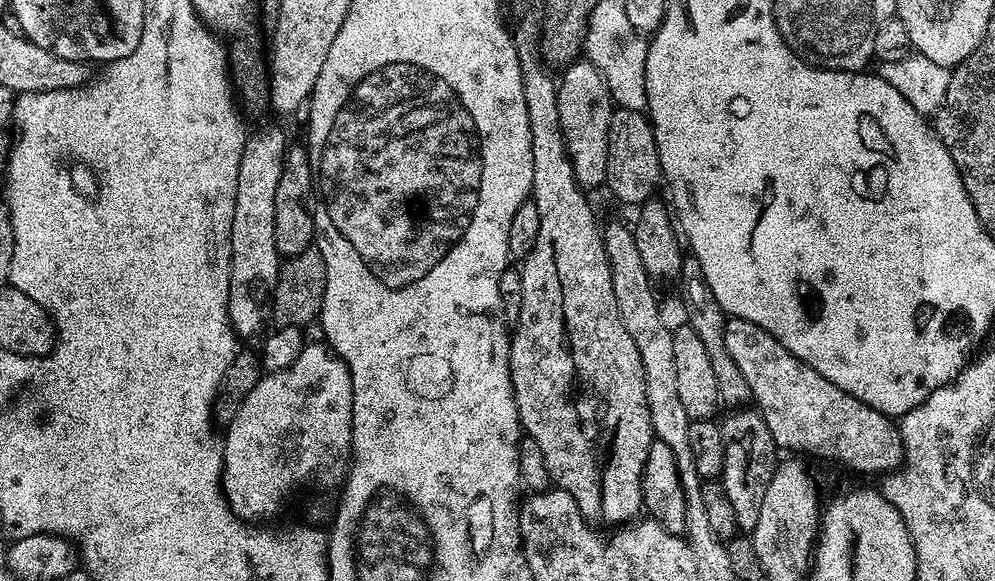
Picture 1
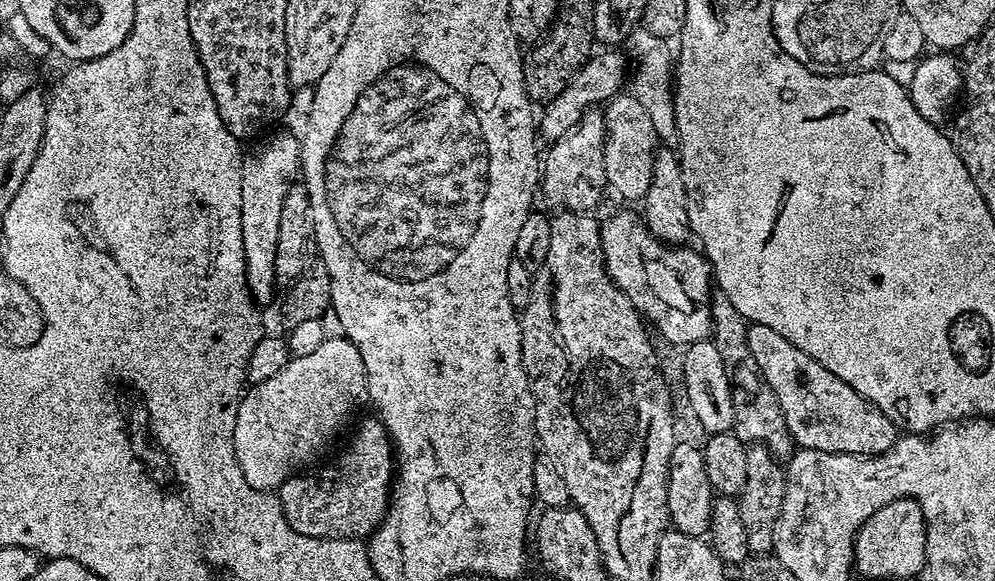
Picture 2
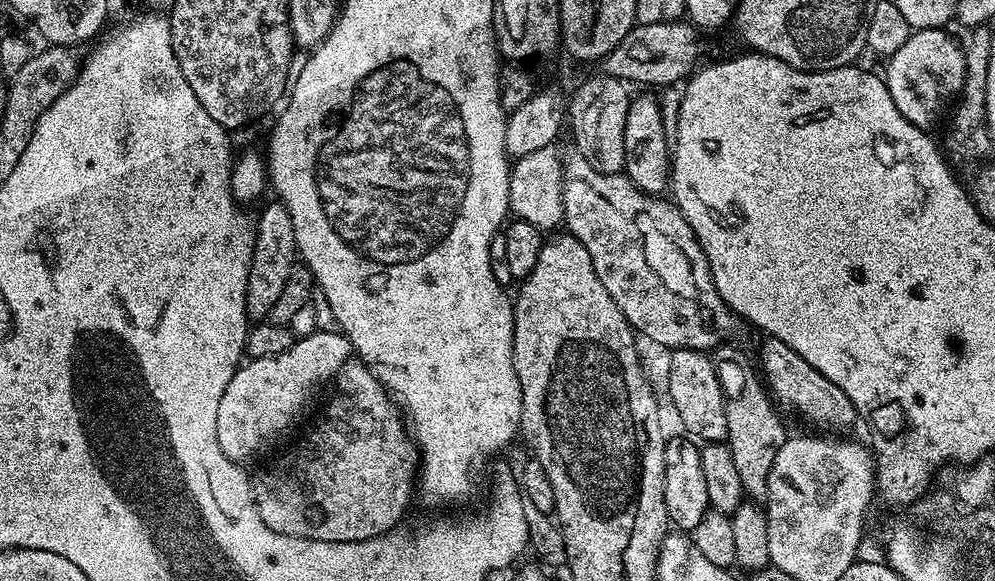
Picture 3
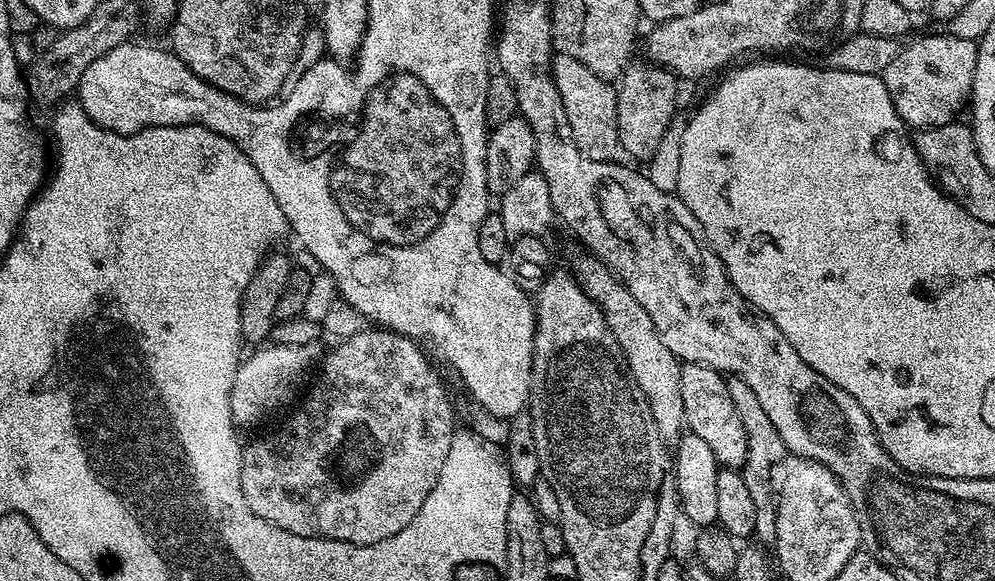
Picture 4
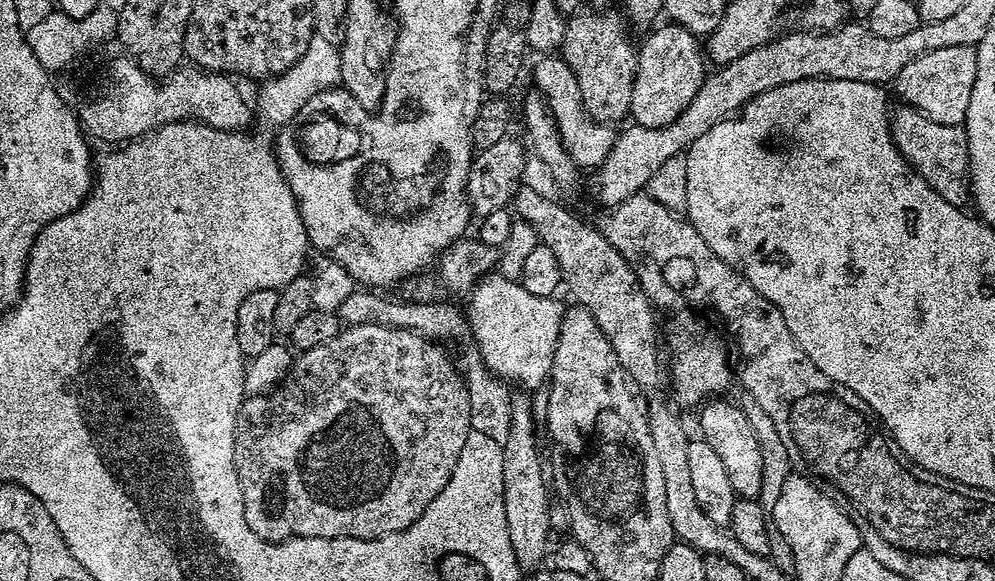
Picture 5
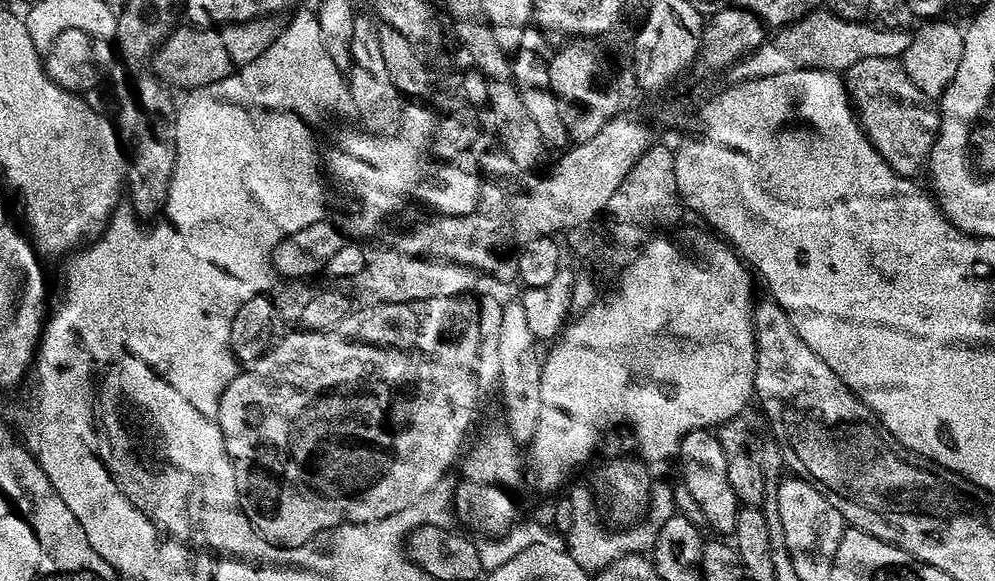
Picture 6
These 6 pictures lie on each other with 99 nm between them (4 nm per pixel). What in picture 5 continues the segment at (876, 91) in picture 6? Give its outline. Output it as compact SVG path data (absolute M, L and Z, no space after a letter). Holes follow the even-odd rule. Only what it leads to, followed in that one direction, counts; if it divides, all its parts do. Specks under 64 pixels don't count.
M900 106L896 113L891 113L890 129L894 146L902 154L902 158L935 192L942 194L946 202L963 205L969 199L966 148L959 127L939 124L916 108Z

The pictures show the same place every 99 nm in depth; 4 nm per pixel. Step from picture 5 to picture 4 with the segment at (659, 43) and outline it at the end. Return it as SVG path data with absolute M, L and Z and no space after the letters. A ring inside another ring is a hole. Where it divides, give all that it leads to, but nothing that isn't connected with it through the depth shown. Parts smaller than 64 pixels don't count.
M633 63L624 69L616 88L616 121L620 131L619 147L624 148L636 160L651 161L657 155L660 143L672 124L676 112L677 77L667 68L651 66L643 68ZM653 155L653 156L652 156ZM652 156L652 157L651 157Z

